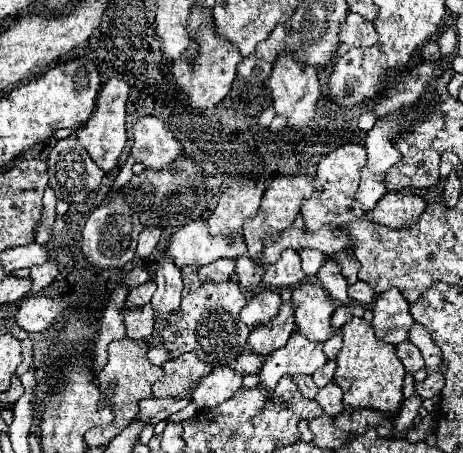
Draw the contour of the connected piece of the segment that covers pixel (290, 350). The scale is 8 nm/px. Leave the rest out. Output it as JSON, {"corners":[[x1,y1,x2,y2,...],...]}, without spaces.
{"corners":[[295,330,283,348,267,356,259,372,259,382,265,384,265,388,271,394,281,376,315,374,325,364,327,364,327,356,323,352,323,344,307,340,299,330]]}

